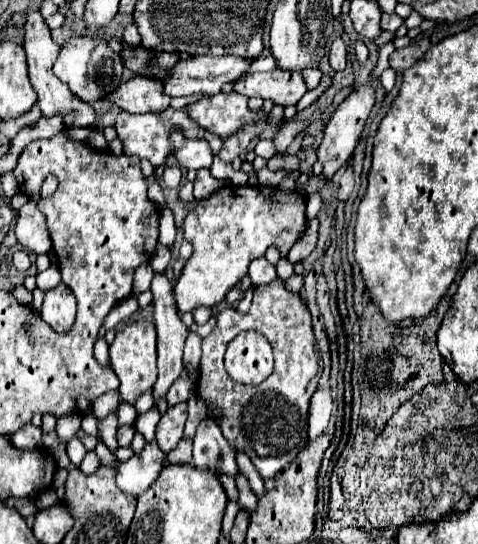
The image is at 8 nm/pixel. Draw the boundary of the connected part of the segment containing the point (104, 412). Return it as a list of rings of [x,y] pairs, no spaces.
[[[118,390],[107,392],[98,397],[98,400],[92,404],[92,410],[96,414],[96,418],[106,418],[120,402],[120,393]]]

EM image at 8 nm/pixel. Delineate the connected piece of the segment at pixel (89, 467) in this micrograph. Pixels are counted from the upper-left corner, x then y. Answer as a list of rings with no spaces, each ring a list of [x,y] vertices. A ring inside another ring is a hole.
[[[92,450],[88,451],[86,458],[82,460],[82,464],[80,464],[80,470],[82,470],[84,474],[94,474],[98,466],[100,466],[100,460],[96,458],[96,452]]]

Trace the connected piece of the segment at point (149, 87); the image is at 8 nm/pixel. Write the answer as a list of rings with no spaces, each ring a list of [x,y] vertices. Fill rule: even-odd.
[[[130,78],[108,94],[106,100],[130,114],[160,112],[170,104],[170,96],[164,94],[164,86],[152,78]]]

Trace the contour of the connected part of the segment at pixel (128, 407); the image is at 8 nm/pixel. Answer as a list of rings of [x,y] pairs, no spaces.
[[[124,402],[120,404],[120,410],[118,410],[120,424],[134,424],[136,416],[138,416],[138,412],[136,412],[136,408],[132,404],[124,404]]]

